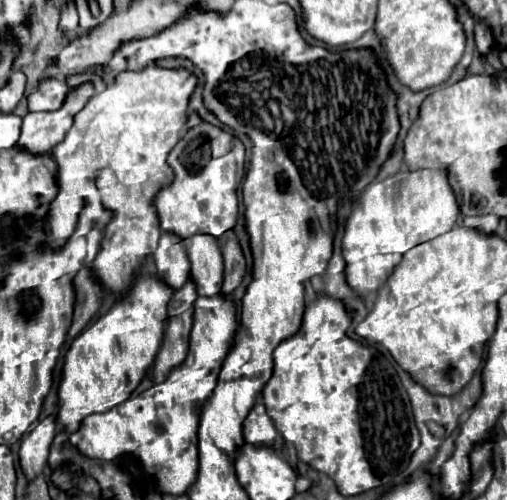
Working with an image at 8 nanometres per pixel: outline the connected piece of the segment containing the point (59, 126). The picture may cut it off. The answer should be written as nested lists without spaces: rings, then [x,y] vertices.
[[[90,81],[70,89],[64,103],[56,111],[40,111],[28,113],[22,119],[22,135],[18,145],[28,153],[46,153],[56,147],[66,131],[72,127],[74,115],[86,105],[86,101],[94,95],[94,85]]]

